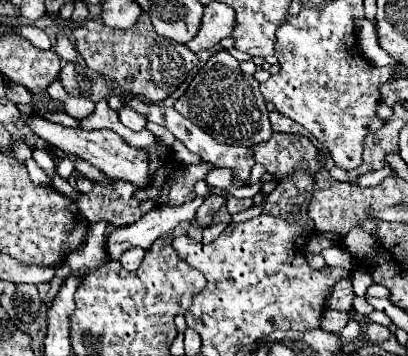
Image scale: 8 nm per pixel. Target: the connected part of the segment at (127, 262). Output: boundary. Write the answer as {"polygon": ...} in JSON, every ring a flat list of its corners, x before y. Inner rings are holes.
{"polygon":[[128,249,122,257,120,257,120,263,122,263,122,267,124,269,128,269,128,271,136,271,138,267,140,267,140,263,142,263,142,257,144,257,144,251,142,249]]}

